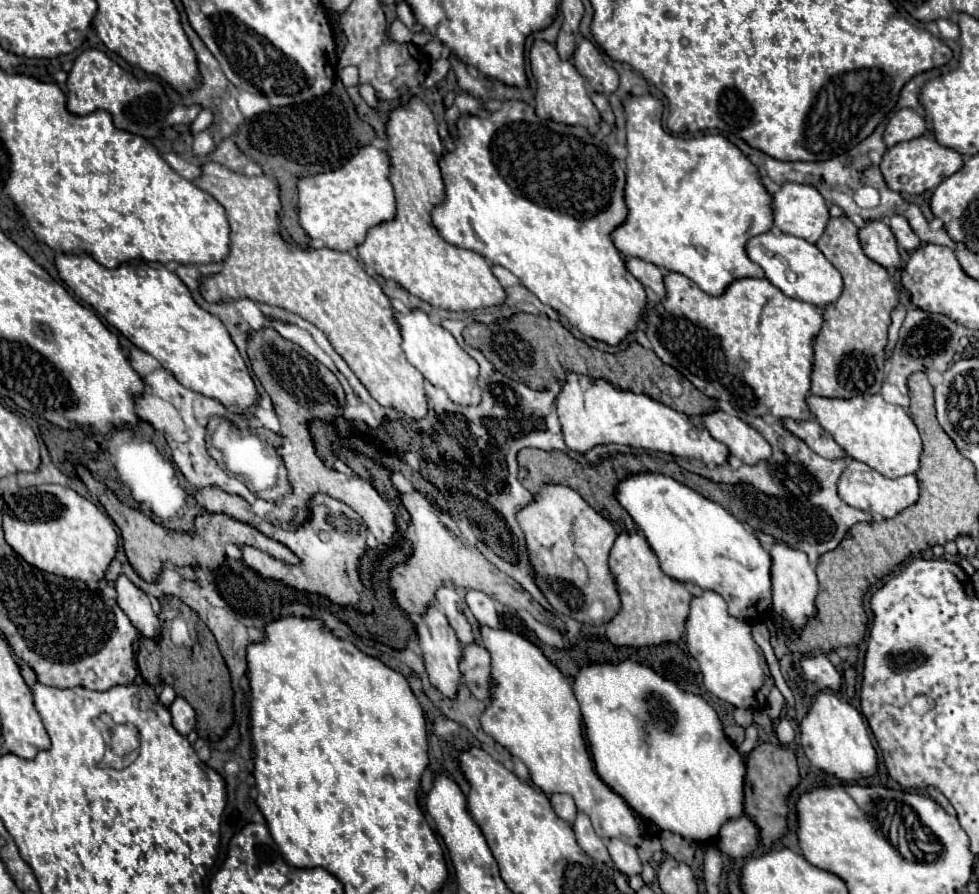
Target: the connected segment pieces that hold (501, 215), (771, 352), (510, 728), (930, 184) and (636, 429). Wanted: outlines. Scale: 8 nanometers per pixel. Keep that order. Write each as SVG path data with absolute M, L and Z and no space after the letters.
M504 101L502 109L486 119L460 117L456 129L460 133L456 149L440 161L446 199L432 211L438 233L450 245L474 251L512 271L526 289L564 315L584 337L616 347L628 333L634 333L646 313L646 291L630 275L612 243L612 231L628 215L622 165L584 127L540 119L534 107L524 101Z
M666 273L664 277L664 283L666 283L666 299L656 305L654 309L648 311L648 317L656 317L656 319L644 319L646 321L646 327L648 327L648 333L654 335L654 353L668 365L672 365L674 369L678 369L698 391L702 391L704 395L720 401L720 403L730 403L734 409L738 411L744 411L748 415L756 415L756 417L764 417L764 415L774 415L778 419L796 419L796 421L806 421L806 419L812 419L812 413L808 409L808 403L806 403L806 397L810 395L810 375L812 375L812 357L814 357L814 339L816 335L820 333L822 329L822 313L812 307L810 303L804 303L804 301L798 301L798 299L790 299L786 297L778 287L774 287L768 279L738 279L734 281L726 291L724 295L720 297L710 297L706 295L696 283L692 283L688 277L680 275L680 273Z
M482 627L480 637L492 657L492 677L496 681L496 687L492 689L492 701L482 715L482 729L530 769L534 785L538 785L546 795L568 793L574 799L578 811L590 817L596 835L600 835L602 839L620 839L632 847L640 847L642 833L632 809L594 771L594 763L588 755L584 735L582 735L580 705L572 693L570 681L558 671L558 667L554 667L544 657L544 653L536 645L532 645L528 639L512 631Z
M918 137L890 147L884 153L880 163L880 171L884 175L886 185L892 191L898 191L898 193L902 191L910 195L920 195L924 191L936 189L944 179L954 175L960 167L962 167L962 157L956 151L942 147L936 139L930 139L930 137Z
M568 373L562 393L556 399L556 413L562 423L562 435L568 449L578 455L586 455L596 445L628 445L634 449L648 449L670 453L682 459L698 459L702 463L724 465L728 461L728 447L716 441L710 431L672 407L650 399L648 395L636 395L632 391L618 391L604 379L592 379L578 373Z

